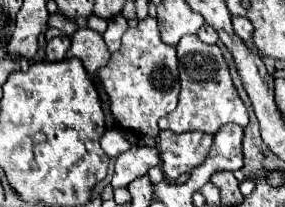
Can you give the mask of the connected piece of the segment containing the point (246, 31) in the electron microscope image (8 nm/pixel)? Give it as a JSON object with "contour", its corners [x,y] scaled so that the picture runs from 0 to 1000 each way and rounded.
{"contour":[[[818,82],[818,130],[825,130],[825,159],[860,198],[874,208],[881,179],[888,179],[888,121],[867,82]]]}

